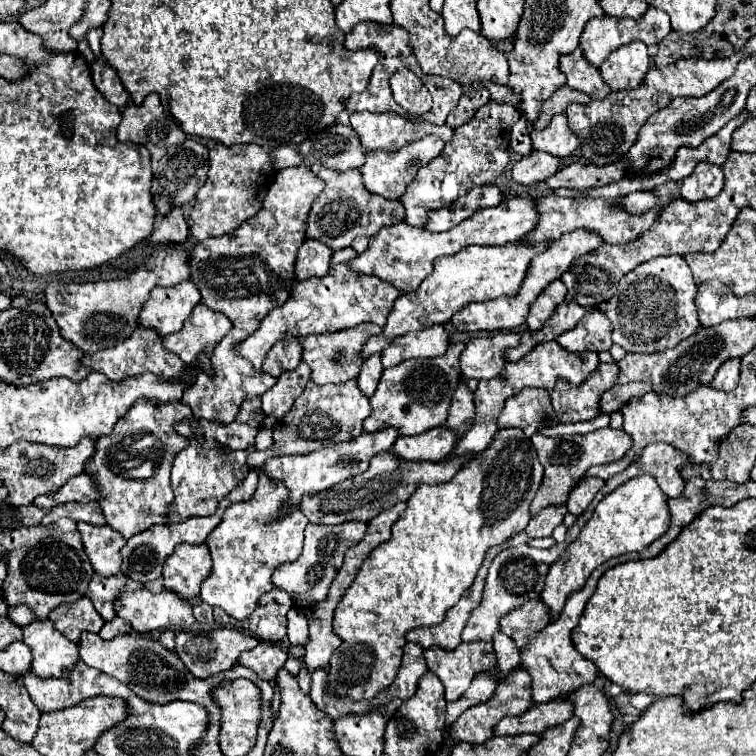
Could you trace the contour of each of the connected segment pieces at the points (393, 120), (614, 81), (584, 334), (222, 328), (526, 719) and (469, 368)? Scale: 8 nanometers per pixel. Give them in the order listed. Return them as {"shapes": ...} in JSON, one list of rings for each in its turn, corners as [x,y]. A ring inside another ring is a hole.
{"shapes":[[[[353,112],[351,126],[359,134],[365,150],[397,150],[427,134],[435,134],[443,142],[451,142],[453,136],[453,128],[447,124],[437,126],[431,122],[411,122],[395,112]]],[[[639,40],[625,44],[613,54],[609,54],[609,58],[601,64],[599,70],[611,90],[637,88],[649,70],[647,46]]],[[[593,310],[593,312],[587,312],[581,322],[561,334],[557,338],[557,342],[569,350],[569,352],[603,352],[603,350],[609,350],[611,348],[611,326],[609,326],[609,320],[603,312],[599,310]]],[[[199,304],[179,332],[163,338],[163,346],[193,366],[201,356],[211,356],[213,348],[231,328],[233,324],[225,314]]],[[[553,700],[545,704],[535,704],[521,716],[503,718],[495,726],[497,736],[515,736],[515,734],[541,734],[557,724],[563,724],[573,716],[573,702]]],[[[501,332],[495,336],[469,340],[465,344],[465,350],[461,352],[463,376],[477,380],[495,378],[505,366],[503,350],[509,346],[517,346],[519,338],[521,336],[517,332]]]]}

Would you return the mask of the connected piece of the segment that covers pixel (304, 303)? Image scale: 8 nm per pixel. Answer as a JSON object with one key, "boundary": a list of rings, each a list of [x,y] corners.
{"boundary":[[[331,264],[329,272],[323,278],[309,278],[295,282],[291,288],[291,296],[279,308],[273,308],[263,320],[261,326],[237,346],[237,352],[251,360],[257,372],[261,370],[263,358],[269,348],[289,336],[309,336],[309,334],[327,334],[345,328],[353,328],[363,322],[373,322],[385,326],[387,314],[393,308],[393,302],[401,296],[401,292],[391,284],[383,282],[377,276],[361,274],[351,270],[347,264]]]}

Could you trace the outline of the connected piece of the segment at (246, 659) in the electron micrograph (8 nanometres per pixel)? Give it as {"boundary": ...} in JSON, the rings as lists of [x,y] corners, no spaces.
{"boundary":[[[259,642],[257,648],[247,650],[245,654],[239,656],[239,664],[241,666],[249,666],[251,670],[255,670],[263,680],[273,680],[277,676],[277,670],[283,668],[285,660],[287,660],[287,652],[271,642]]]}

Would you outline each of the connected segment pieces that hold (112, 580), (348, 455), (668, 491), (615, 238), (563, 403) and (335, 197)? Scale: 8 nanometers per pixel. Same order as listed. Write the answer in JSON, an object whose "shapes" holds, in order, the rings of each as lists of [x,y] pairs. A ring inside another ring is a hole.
{"shapes":[[[[93,574],[91,582],[89,582],[89,590],[87,590],[87,598],[93,602],[95,610],[99,612],[99,616],[107,622],[115,618],[115,610],[113,610],[113,602],[117,598],[117,594],[121,590],[139,590],[139,588],[147,588],[151,592],[163,592],[161,586],[161,578],[141,584],[141,582],[133,582],[131,578],[117,574],[117,576],[101,576],[101,574]]],[[[379,430],[377,434],[361,434],[357,438],[353,438],[351,442],[341,442],[341,444],[333,444],[327,448],[321,448],[317,452],[309,452],[309,454],[289,454],[289,456],[277,456],[277,458],[269,458],[261,470],[265,472],[267,478],[271,480],[279,480],[285,484],[285,488],[289,490],[289,500],[285,502],[285,512],[299,508],[301,506],[301,498],[309,492],[323,492],[333,484],[339,484],[347,478],[353,478],[357,474],[363,474],[369,468],[369,460],[383,450],[389,450],[393,446],[393,442],[397,440],[397,434],[393,434],[393,430]]],[[[657,442],[657,444],[649,444],[641,452],[637,462],[633,462],[623,472],[623,478],[627,482],[631,478],[651,474],[657,480],[663,494],[667,498],[675,498],[685,488],[685,480],[679,476],[681,464],[685,464],[685,458],[681,458],[681,454],[673,450],[673,446],[665,446],[663,442]]],[[[669,180],[657,188],[653,188],[653,194],[661,200],[657,208],[649,208],[643,214],[631,214],[627,212],[619,198],[589,198],[589,196],[575,196],[575,198],[561,198],[557,194],[539,198],[537,202],[537,210],[539,210],[539,222],[537,228],[533,232],[529,232],[523,240],[527,242],[541,242],[541,240],[557,240],[567,232],[573,232],[577,228],[585,228],[585,230],[595,230],[601,234],[601,238],[609,244],[627,244],[635,238],[639,238],[643,232],[647,232],[659,218],[659,214],[663,212],[663,208],[671,202],[671,200],[679,200],[681,192],[679,192],[679,184]]],[[[601,362],[597,370],[581,386],[557,382],[555,390],[551,392],[551,404],[553,410],[557,412],[557,420],[569,424],[595,418],[599,414],[597,402],[605,390],[617,384],[617,374],[619,374],[617,362],[609,364]]],[[[313,164],[311,170],[325,180],[325,190],[317,196],[313,202],[311,214],[309,214],[309,224],[307,224],[307,238],[315,238],[331,246],[333,250],[341,250],[351,246],[351,242],[357,236],[373,236],[381,226],[389,226],[393,222],[405,220],[405,210],[403,204],[397,200],[385,200],[377,198],[377,194],[369,194],[361,182],[359,170],[331,170],[325,168],[323,164]]]]}

